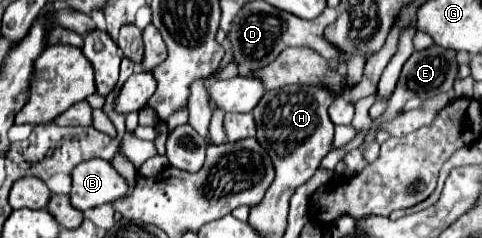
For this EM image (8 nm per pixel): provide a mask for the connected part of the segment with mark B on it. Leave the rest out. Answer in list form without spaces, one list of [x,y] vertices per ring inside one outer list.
[[[82,161],[72,171],[70,201],[76,209],[86,211],[128,193],[126,179],[112,167],[110,161]]]

